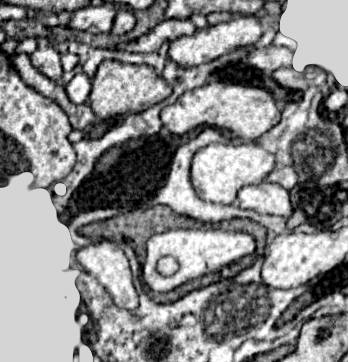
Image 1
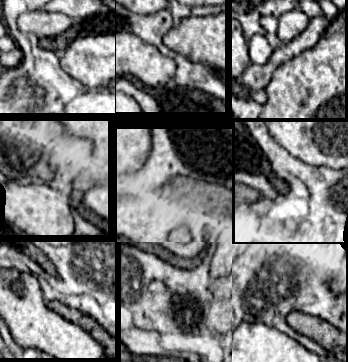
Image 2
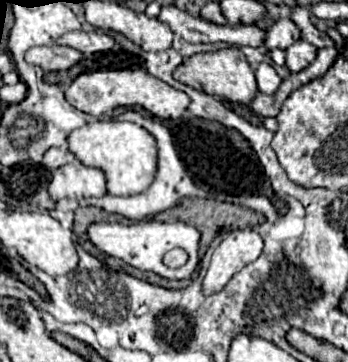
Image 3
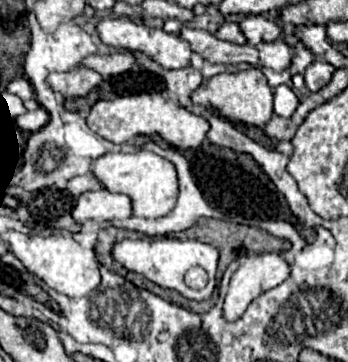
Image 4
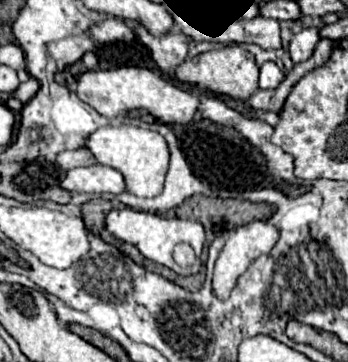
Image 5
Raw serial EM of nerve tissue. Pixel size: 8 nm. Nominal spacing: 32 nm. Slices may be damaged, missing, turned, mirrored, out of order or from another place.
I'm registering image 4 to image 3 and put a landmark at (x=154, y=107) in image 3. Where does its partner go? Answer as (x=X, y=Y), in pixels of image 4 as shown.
(x=172, y=136)

